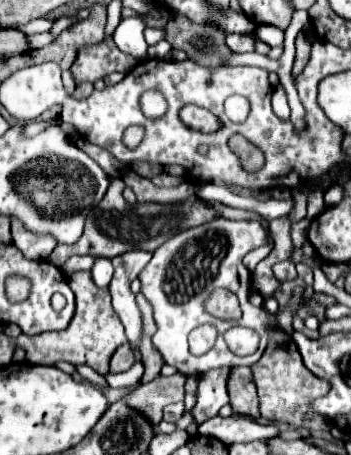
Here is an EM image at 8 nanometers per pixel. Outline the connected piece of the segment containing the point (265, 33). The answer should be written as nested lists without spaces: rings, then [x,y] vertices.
[[[259,26],[255,34],[259,32],[259,38],[269,44],[269,46],[281,46],[283,44],[283,30],[273,28],[273,26]]]

